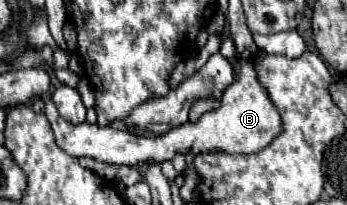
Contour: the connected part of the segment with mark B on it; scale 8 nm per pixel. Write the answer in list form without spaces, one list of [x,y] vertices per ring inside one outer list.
[[[244,62],[240,78],[230,84],[222,94],[222,106],[206,112],[198,122],[186,122],[184,126],[172,128],[170,132],[154,138],[154,136],[136,136],[130,132],[114,130],[110,126],[98,126],[98,124],[68,124],[64,118],[60,118],[56,106],[52,100],[46,102],[46,118],[52,126],[56,144],[66,150],[66,154],[74,158],[94,158],[106,164],[126,164],[136,166],[144,162],[164,162],[172,160],[176,152],[228,152],[228,154],[254,154],[262,148],[266,148],[282,130],[282,120],[270,102],[266,90],[258,84],[256,72],[252,68],[252,62]]]

